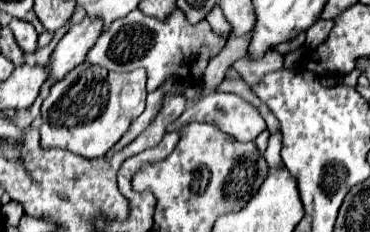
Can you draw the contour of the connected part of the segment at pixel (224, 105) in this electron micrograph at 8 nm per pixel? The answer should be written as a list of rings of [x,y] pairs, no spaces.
[[[211,93],[211,95],[205,95],[201,97],[193,107],[185,109],[185,113],[171,125],[167,127],[166,133],[169,131],[179,131],[183,127],[187,127],[191,121],[199,121],[199,123],[209,123],[209,125],[215,125],[221,133],[229,135],[231,139],[235,141],[241,141],[241,143],[249,143],[249,141],[255,141],[259,133],[263,133],[267,129],[263,117],[259,115],[259,111],[249,105],[245,99],[233,95],[233,93]]]

